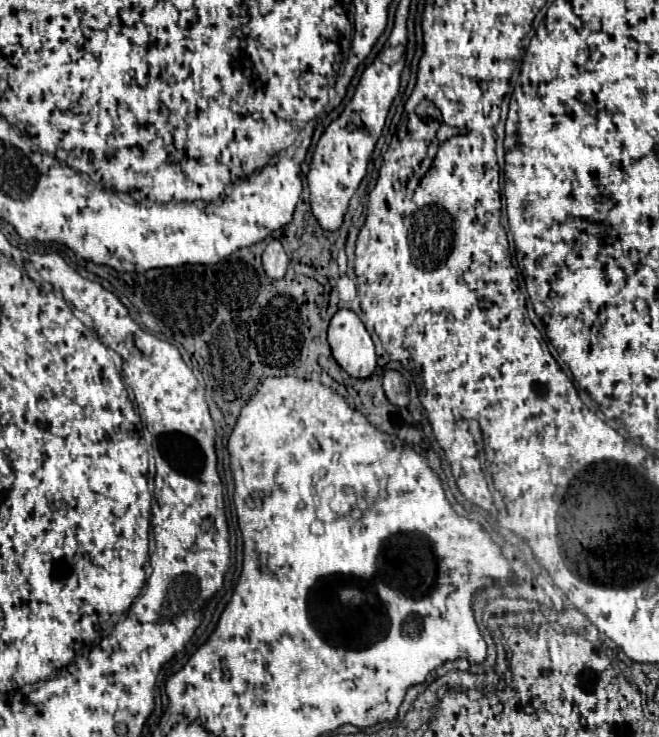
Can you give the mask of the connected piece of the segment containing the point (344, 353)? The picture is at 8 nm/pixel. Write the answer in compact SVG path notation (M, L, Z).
M339 309L329 323L329 345L335 361L357 379L377 369L377 355L371 335L351 309Z

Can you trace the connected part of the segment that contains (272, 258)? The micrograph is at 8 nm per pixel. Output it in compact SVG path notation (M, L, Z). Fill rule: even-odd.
M271 239L263 251L263 269L271 279L281 279L287 269L287 255L277 239Z

